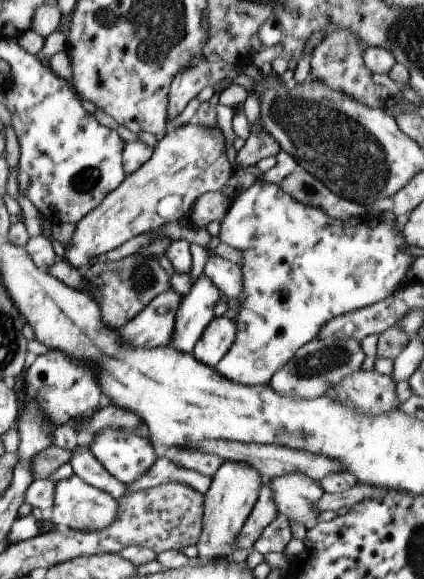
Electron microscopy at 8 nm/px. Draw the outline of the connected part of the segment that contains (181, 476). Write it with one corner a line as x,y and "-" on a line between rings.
168,454
160,456
147,471
146,475
143,475
139,480
125,486
129,489
128,493
130,493
168,482
187,485
194,489
194,491
205,495
208,488
211,486
212,479
193,469
180,467
174,460
171,460

